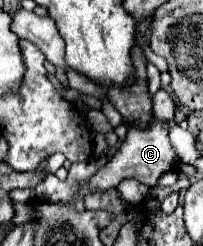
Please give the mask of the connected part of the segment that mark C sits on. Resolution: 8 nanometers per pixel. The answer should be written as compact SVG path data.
M159 124L159 126L149 126L147 130L139 130L139 128L131 128L127 132L127 138L125 142L121 144L119 152L107 162L107 166L99 168L99 172L91 178L91 182L79 192L79 198L83 198L87 192L99 188L99 190L107 190L107 188L115 188L121 180L125 178L135 178L147 186L155 186L157 180L165 174L165 172L171 172L171 170L177 170L177 164L179 164L179 154L177 150L173 148L171 140L169 140L169 134L167 134L169 126L165 124Z

